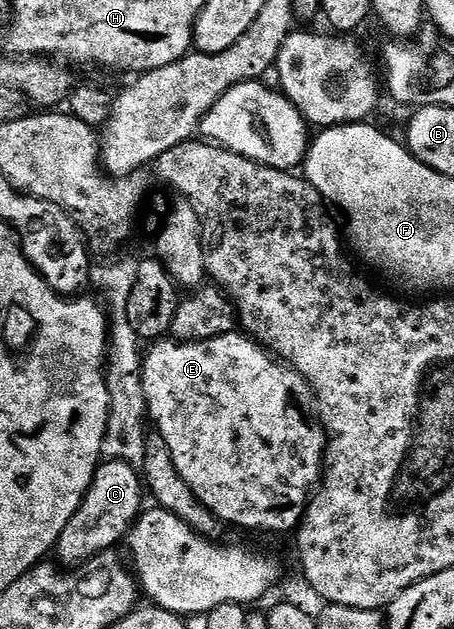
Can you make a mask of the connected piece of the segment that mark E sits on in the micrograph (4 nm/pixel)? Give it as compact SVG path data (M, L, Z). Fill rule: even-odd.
M245 332L221 334L203 342L176 342L167 336L155 341L151 346L154 347L151 350L149 347L142 359L142 388L146 413L153 429L164 440L164 444L168 444L172 464L176 464L176 472L184 476L184 484L188 484L188 488L196 492L198 499L217 516L219 523L231 522L232 525L243 526L246 530L271 530L274 534L282 534L285 530L297 531L312 497L312 491L319 485L320 475L324 470L326 448L324 422L316 405L314 389L306 383L304 376L300 376L300 372L296 372L293 366L279 360Z

